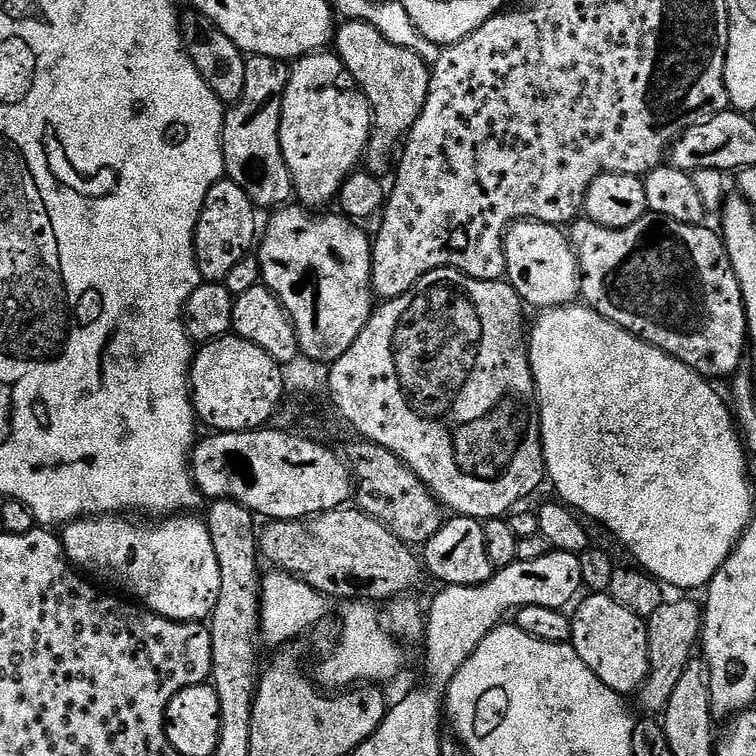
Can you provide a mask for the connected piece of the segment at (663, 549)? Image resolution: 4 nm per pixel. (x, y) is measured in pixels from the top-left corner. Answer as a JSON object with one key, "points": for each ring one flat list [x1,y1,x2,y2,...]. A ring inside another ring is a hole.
{"points":[[565,306,543,313,536,324,536,333,530,340,534,347,530,359,535,365,536,391,540,406,540,435,542,437,542,459,546,465,547,479,552,479,556,492,568,504,585,512,592,520,605,524,622,543,628,544,639,567,648,575,664,581,665,585,676,588,700,588,708,584,720,572,724,563,729,563,735,553,741,536,749,531,752,520,752,484,748,481,748,460,746,444,738,427,737,417,729,401,711,388,709,381,682,361,667,356,652,344,640,340,625,328,619,328,613,320,599,316,591,306]]}

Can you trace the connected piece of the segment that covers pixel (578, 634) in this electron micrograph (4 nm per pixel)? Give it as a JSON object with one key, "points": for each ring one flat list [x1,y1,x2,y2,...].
{"points":[[608,594,589,595,588,605,581,610,584,621,574,632,574,647,586,663,594,665,597,678,610,690,621,694,639,693,649,683,654,668,654,648,645,617,626,610]]}

